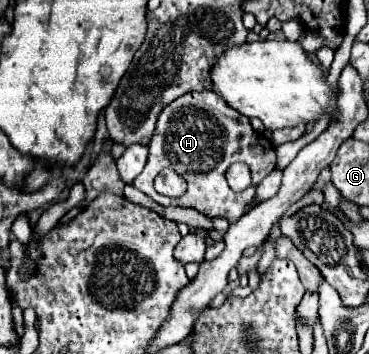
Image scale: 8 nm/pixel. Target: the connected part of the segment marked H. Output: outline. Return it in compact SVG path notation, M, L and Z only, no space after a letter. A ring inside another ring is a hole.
M187 92L171 104L167 104L157 120L153 140L149 144L149 156L143 172L133 186L147 194L161 206L189 206L207 218L227 218L229 224L237 222L255 200L259 182L275 170L275 148L263 134L251 128L251 122L237 110L229 108L215 92ZM245 162L251 168L251 186L243 192L233 192L227 184L225 172L231 164ZM163 168L173 168L187 180L187 194L181 198L165 198L155 192L153 180Z

